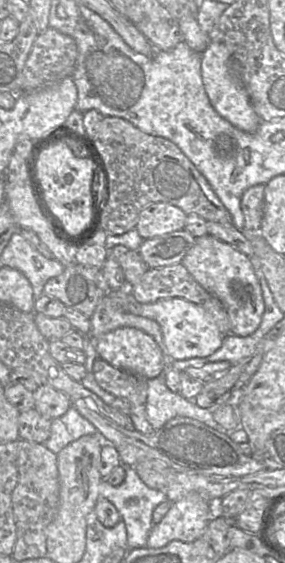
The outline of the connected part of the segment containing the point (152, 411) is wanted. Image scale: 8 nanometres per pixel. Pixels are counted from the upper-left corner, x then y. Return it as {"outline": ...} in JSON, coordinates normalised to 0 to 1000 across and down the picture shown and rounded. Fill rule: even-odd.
{"outline":[[[579,663],[519,675],[512,737],[540,764],[607,742],[660,741],[793,771],[793,762],[751,746],[737,726],[705,725],[632,698],[600,694],[582,684]]]}

